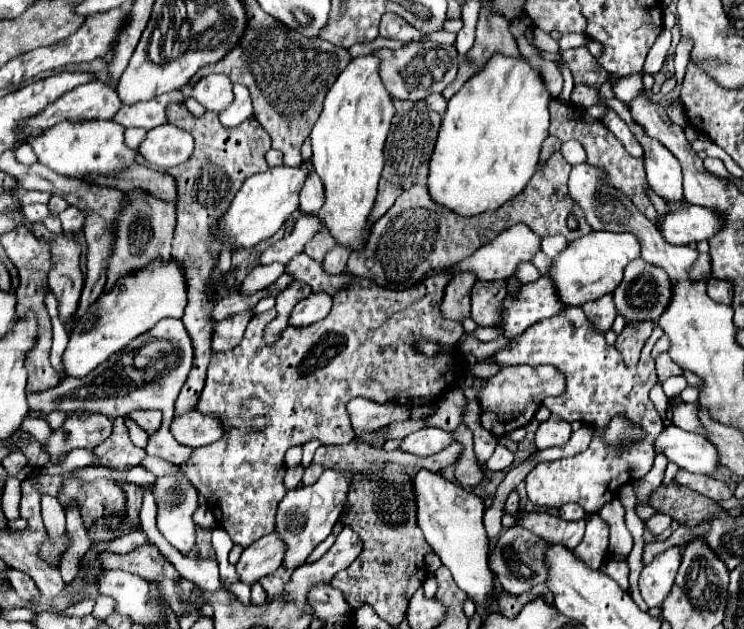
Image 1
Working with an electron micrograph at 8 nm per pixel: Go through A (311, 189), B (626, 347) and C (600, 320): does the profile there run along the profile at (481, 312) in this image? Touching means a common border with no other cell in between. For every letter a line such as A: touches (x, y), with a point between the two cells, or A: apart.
A: apart
B: apart
C: apart

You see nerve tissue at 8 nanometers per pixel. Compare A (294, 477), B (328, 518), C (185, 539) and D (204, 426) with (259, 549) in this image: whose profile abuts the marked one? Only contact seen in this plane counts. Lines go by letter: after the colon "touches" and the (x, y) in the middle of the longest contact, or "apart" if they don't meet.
A: apart
B: touches (285, 545)
C: apart
D: apart

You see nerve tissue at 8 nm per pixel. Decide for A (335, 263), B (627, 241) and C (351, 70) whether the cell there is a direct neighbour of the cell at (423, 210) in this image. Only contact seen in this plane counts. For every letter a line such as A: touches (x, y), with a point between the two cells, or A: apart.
A: touches (347, 260)
B: touches (581, 236)
C: touches (364, 241)

